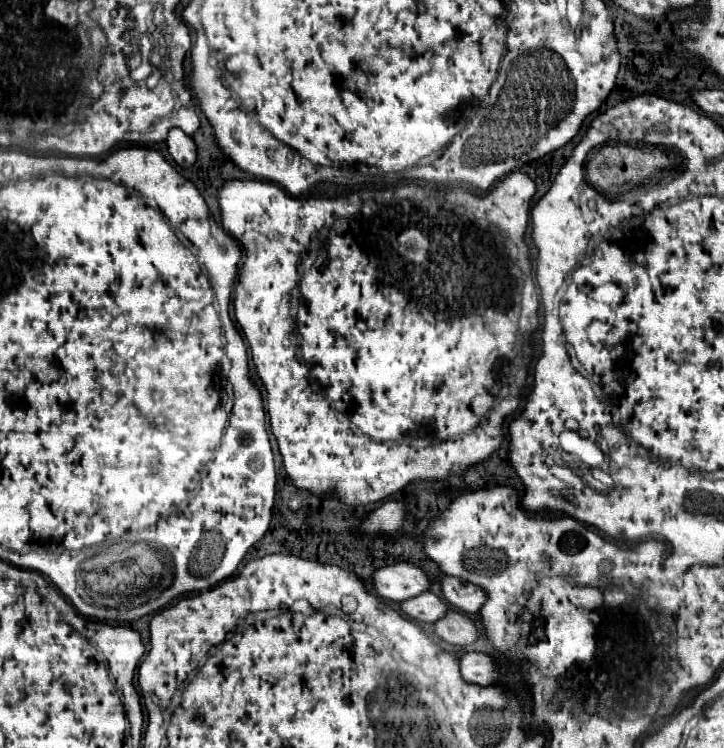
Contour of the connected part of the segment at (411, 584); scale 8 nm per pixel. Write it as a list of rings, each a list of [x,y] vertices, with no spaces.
[[[395,563],[381,567],[371,575],[371,579],[377,595],[389,601],[405,601],[429,589],[425,571],[411,563]]]

